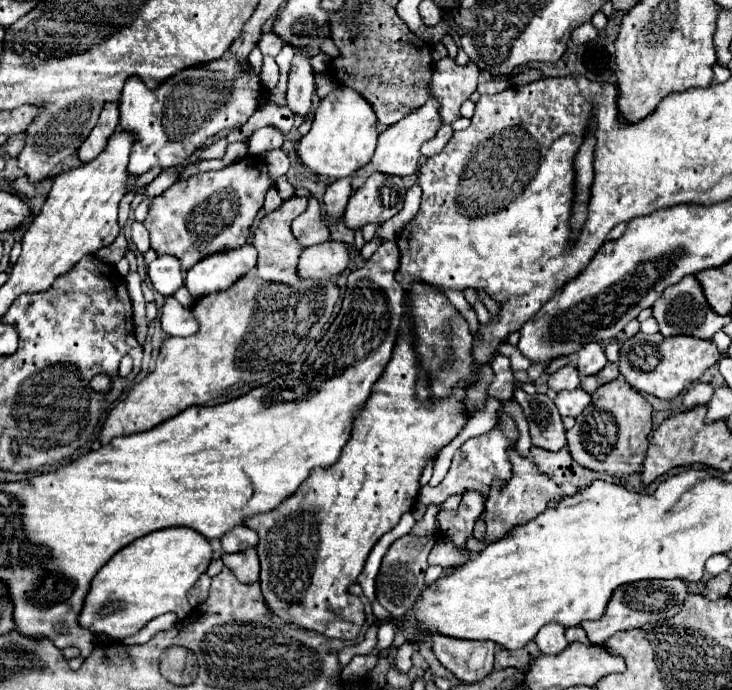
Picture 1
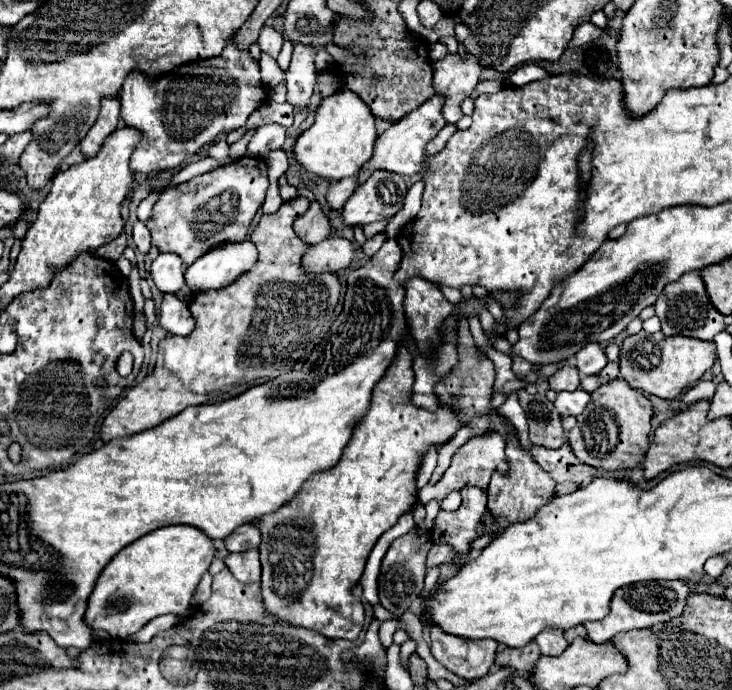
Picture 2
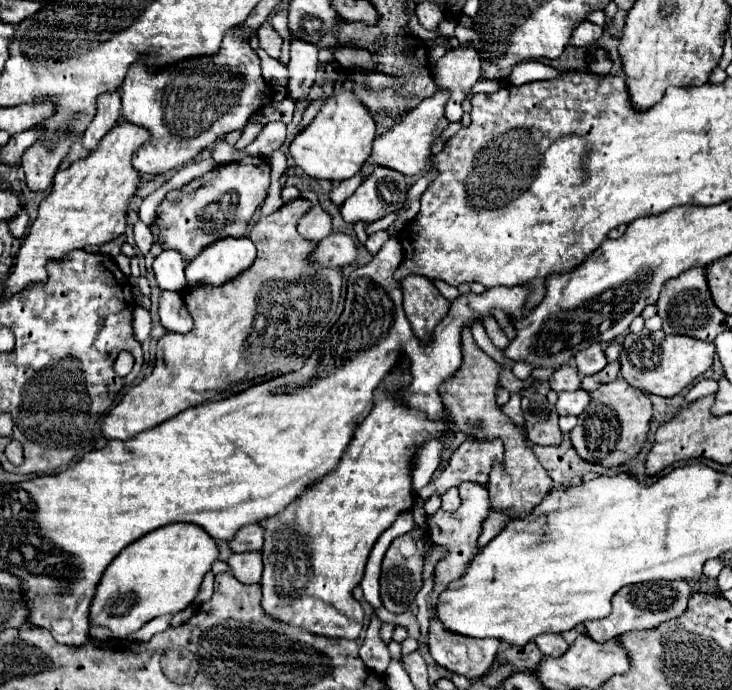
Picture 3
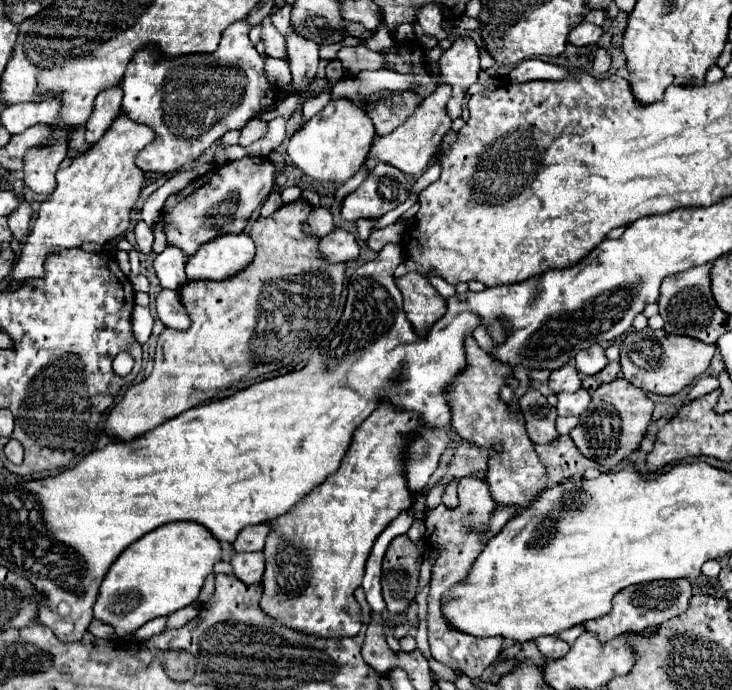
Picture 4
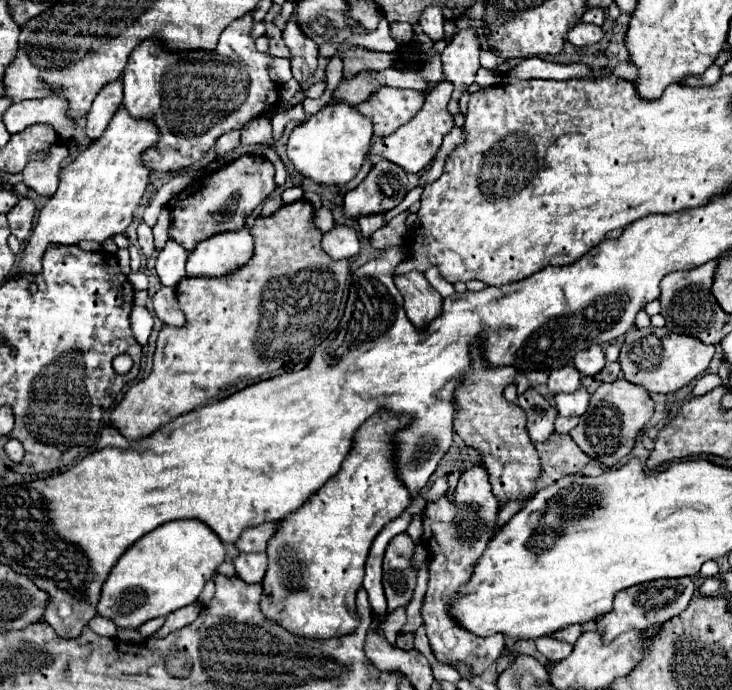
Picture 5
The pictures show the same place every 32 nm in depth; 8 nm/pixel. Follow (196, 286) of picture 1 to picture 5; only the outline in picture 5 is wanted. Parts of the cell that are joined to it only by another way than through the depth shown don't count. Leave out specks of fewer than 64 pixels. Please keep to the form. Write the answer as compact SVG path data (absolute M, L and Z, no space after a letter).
M248 226L236 232L220 232L204 238L190 252L186 262L188 276L222 276L246 264L254 252L254 238Z

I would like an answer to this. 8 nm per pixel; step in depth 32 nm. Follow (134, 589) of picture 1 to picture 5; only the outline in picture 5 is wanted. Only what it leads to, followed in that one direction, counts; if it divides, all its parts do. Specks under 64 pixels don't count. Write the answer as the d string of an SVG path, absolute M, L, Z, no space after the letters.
M174 520L142 536L112 568L102 588L98 614L122 628L138 628L156 616L194 604L204 584L226 560L226 550L216 532L200 520Z

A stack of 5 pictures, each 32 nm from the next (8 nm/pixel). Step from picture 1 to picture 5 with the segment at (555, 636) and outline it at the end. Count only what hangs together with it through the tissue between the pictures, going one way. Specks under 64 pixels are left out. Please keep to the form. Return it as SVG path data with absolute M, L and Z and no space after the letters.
M548 636L538 638L536 646L538 646L538 652L544 654L552 664L564 660L572 652L572 646L568 642L560 642L560 640L554 640L554 638L548 638Z

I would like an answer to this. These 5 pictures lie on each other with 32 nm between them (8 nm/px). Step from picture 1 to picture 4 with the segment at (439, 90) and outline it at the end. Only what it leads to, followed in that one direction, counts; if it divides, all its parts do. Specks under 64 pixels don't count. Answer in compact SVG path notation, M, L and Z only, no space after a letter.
M458 36L448 50L440 56L442 82L452 86L452 98L448 102L448 116L454 120L462 114L462 98L476 82L480 72L478 46L470 36Z

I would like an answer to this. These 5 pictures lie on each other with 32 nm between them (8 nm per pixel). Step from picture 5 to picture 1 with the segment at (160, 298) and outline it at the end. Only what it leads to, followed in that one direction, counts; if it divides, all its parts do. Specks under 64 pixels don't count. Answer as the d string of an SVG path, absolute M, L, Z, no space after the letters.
M166 296L160 326L168 336L192 336L192 332L198 328L190 308L182 306L174 296Z

